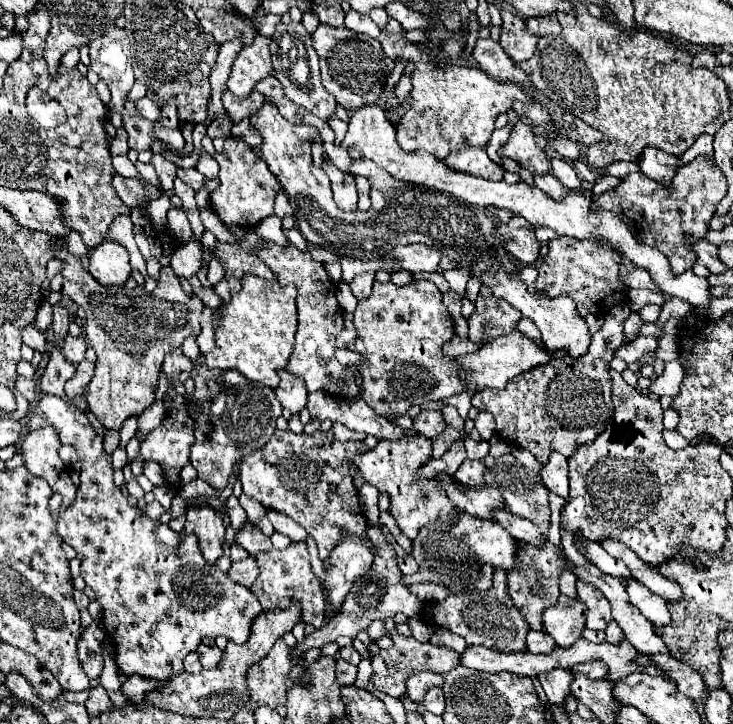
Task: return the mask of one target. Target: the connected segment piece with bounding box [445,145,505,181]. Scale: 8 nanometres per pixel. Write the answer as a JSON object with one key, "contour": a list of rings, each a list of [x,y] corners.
{"contour":[[[473,145],[457,149],[455,153],[451,153],[445,159],[445,163],[451,169],[473,173],[473,175],[479,175],[479,177],[485,177],[485,179],[491,179],[491,181],[501,181],[503,173],[505,173],[499,163],[495,163],[487,157],[483,147],[473,147]]]}

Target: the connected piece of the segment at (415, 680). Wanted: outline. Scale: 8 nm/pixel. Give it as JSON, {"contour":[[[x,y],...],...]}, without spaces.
{"contour":[[[431,671],[415,673],[415,675],[411,675],[411,677],[405,681],[407,697],[409,697],[413,703],[421,705],[421,703],[423,703],[423,697],[425,697],[425,693],[427,693],[427,689],[433,687],[433,685],[439,685],[439,687],[441,687],[441,685],[443,685],[443,677],[437,675],[437,673],[431,673]]]}

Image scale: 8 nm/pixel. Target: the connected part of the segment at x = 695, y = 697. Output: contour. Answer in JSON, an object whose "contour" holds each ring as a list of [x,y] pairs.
{"contour":[[[653,655],[653,657],[641,657],[641,663],[645,661],[653,661],[657,663],[669,677],[673,677],[679,685],[679,691],[693,701],[700,701],[707,693],[707,685],[703,681],[703,677],[699,677],[699,673],[695,673],[689,665],[677,661],[671,655]]]}

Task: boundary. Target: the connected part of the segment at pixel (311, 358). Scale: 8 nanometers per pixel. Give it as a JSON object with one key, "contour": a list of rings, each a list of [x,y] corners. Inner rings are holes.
{"contour":[[[271,241],[265,243],[263,249],[257,251],[259,259],[277,275],[279,285],[295,283],[299,295],[297,295],[297,311],[299,311],[299,327],[295,335],[295,351],[289,359],[289,365],[285,367],[289,373],[301,377],[309,391],[327,391],[331,397],[351,403],[357,401],[361,395],[361,389],[357,385],[355,367],[353,365],[341,365],[335,357],[337,345],[335,339],[343,331],[343,311],[335,299],[335,283],[327,277],[323,263],[315,261],[309,253],[299,251],[295,245],[279,247]]]}

